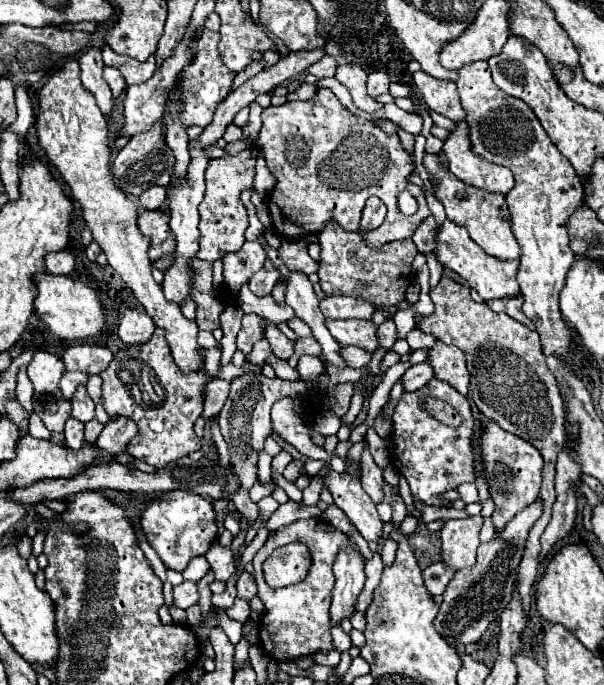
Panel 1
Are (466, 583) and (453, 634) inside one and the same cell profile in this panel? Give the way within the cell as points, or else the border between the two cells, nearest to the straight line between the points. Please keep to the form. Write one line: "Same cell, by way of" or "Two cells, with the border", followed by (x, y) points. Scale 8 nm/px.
Same cell, by way of (460, 609)

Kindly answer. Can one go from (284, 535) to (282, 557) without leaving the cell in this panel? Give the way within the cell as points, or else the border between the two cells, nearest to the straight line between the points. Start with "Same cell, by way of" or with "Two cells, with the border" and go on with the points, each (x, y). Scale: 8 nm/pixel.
Two cells, with the border (311, 553), (305, 543), (293, 542), (276, 549), (263, 565)

